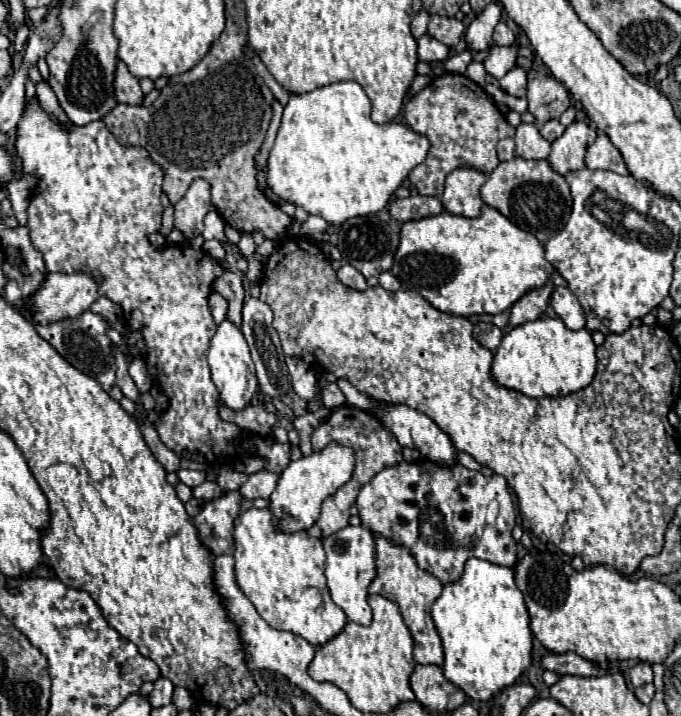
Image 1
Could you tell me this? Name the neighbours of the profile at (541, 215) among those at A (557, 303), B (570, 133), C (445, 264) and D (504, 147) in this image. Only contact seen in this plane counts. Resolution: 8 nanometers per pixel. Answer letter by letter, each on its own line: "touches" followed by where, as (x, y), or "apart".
A: apart
B: touches (554, 170)
C: touches (514, 223)
D: touches (507, 160)

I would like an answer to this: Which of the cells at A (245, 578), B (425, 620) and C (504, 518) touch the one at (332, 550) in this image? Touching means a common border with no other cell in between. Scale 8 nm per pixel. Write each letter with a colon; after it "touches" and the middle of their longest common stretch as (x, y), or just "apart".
A: touches (326, 582)
B: touches (374, 562)
C: touches (366, 528)

